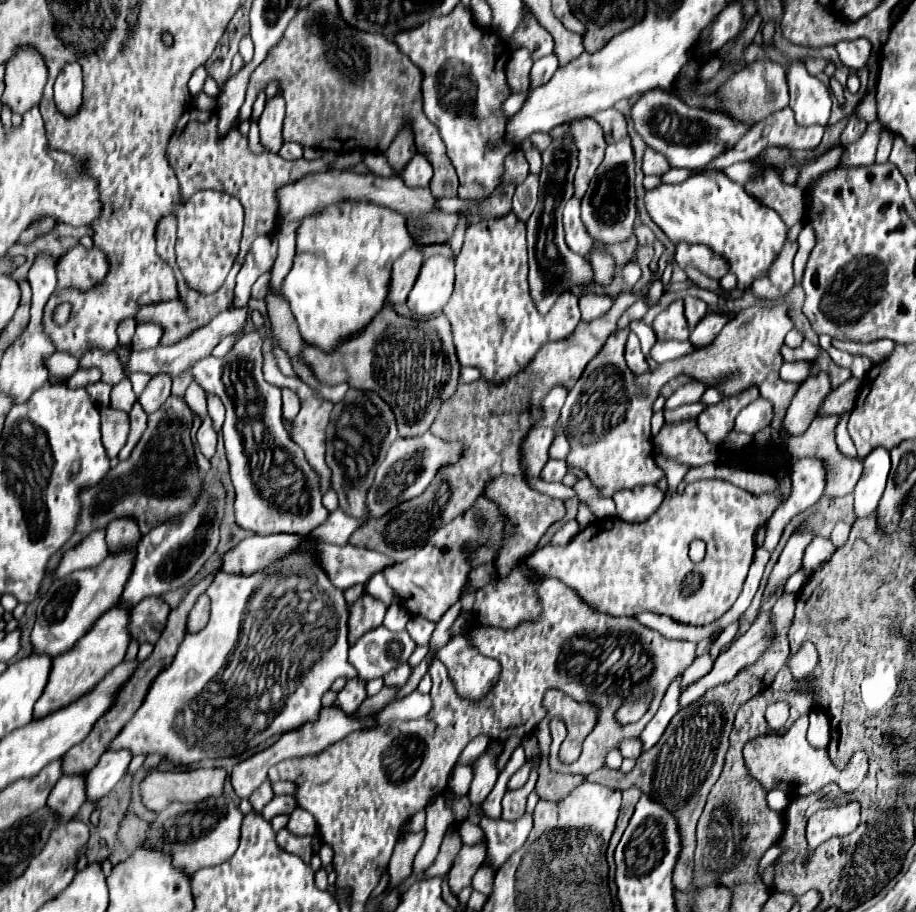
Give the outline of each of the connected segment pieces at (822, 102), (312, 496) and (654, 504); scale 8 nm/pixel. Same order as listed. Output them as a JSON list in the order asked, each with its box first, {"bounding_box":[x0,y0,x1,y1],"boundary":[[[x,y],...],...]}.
[{"bounding_box":[787,62,831,126],"boundary":[[[793,62],[787,72],[791,108],[795,112],[795,120],[801,126],[829,122],[831,114],[831,90],[819,78],[811,76],[803,62]]]},{"bounding_box":[193,330,329,534],"boundary":[[[257,330],[245,332],[223,358],[199,360],[193,376],[205,392],[217,394],[227,408],[223,440],[237,492],[237,524],[255,534],[303,532],[323,524],[329,510],[321,502],[319,478],[307,464],[303,450],[289,438],[281,422],[281,392],[263,378],[263,338]]]},{"bounding_box":[613,486,663,522],"boundary":[[[637,486],[633,490],[621,490],[613,494],[617,504],[617,516],[625,522],[647,520],[663,502],[663,492],[657,486]]]}]

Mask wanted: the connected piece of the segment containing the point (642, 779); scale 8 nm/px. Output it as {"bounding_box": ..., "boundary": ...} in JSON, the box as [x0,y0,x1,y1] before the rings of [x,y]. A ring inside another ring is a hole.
{"bounding_box":[535,594,797,822],"boundary":[[[783,594],[775,606],[773,606],[773,620],[777,628],[777,640],[773,646],[765,652],[763,658],[759,658],[753,666],[747,666],[737,672],[737,676],[721,686],[711,688],[705,692],[699,700],[691,702],[689,706],[681,708],[669,722],[665,734],[661,740],[647,752],[643,752],[633,770],[629,774],[623,774],[621,770],[611,770],[607,766],[587,774],[587,776],[573,776],[573,774],[559,774],[551,772],[547,766],[547,758],[539,766],[539,778],[535,784],[535,792],[541,800],[551,800],[559,802],[563,800],[575,786],[579,786],[583,780],[589,782],[599,782],[607,788],[613,790],[627,790],[627,788],[639,788],[643,794],[651,796],[655,802],[665,804],[665,808],[677,818],[677,822],[697,822],[705,800],[717,782],[721,768],[723,768],[723,758],[729,748],[729,732],[733,726],[733,718],[737,708],[747,702],[751,696],[757,692],[765,690],[771,686],[775,674],[787,664],[791,652],[789,652],[789,642],[787,642],[787,626],[793,620],[795,614],[797,597],[794,594]]]}

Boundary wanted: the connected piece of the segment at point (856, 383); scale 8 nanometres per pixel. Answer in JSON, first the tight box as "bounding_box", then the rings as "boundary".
{"bounding_box":[817,376,861,416],"boundary":[[[851,376],[845,384],[831,388],[831,392],[823,398],[821,406],[817,408],[817,416],[835,416],[851,410],[859,396],[859,388],[861,388],[861,380],[855,376]]]}

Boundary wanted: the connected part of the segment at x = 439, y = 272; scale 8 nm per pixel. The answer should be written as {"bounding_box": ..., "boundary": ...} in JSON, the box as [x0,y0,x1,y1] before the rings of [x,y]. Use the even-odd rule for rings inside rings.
{"bounding_box":[407,256,453,318],"boundary":[[[431,256],[423,262],[411,296],[407,298],[407,306],[415,316],[429,318],[443,310],[453,292],[453,266],[453,258],[445,256]]]}

